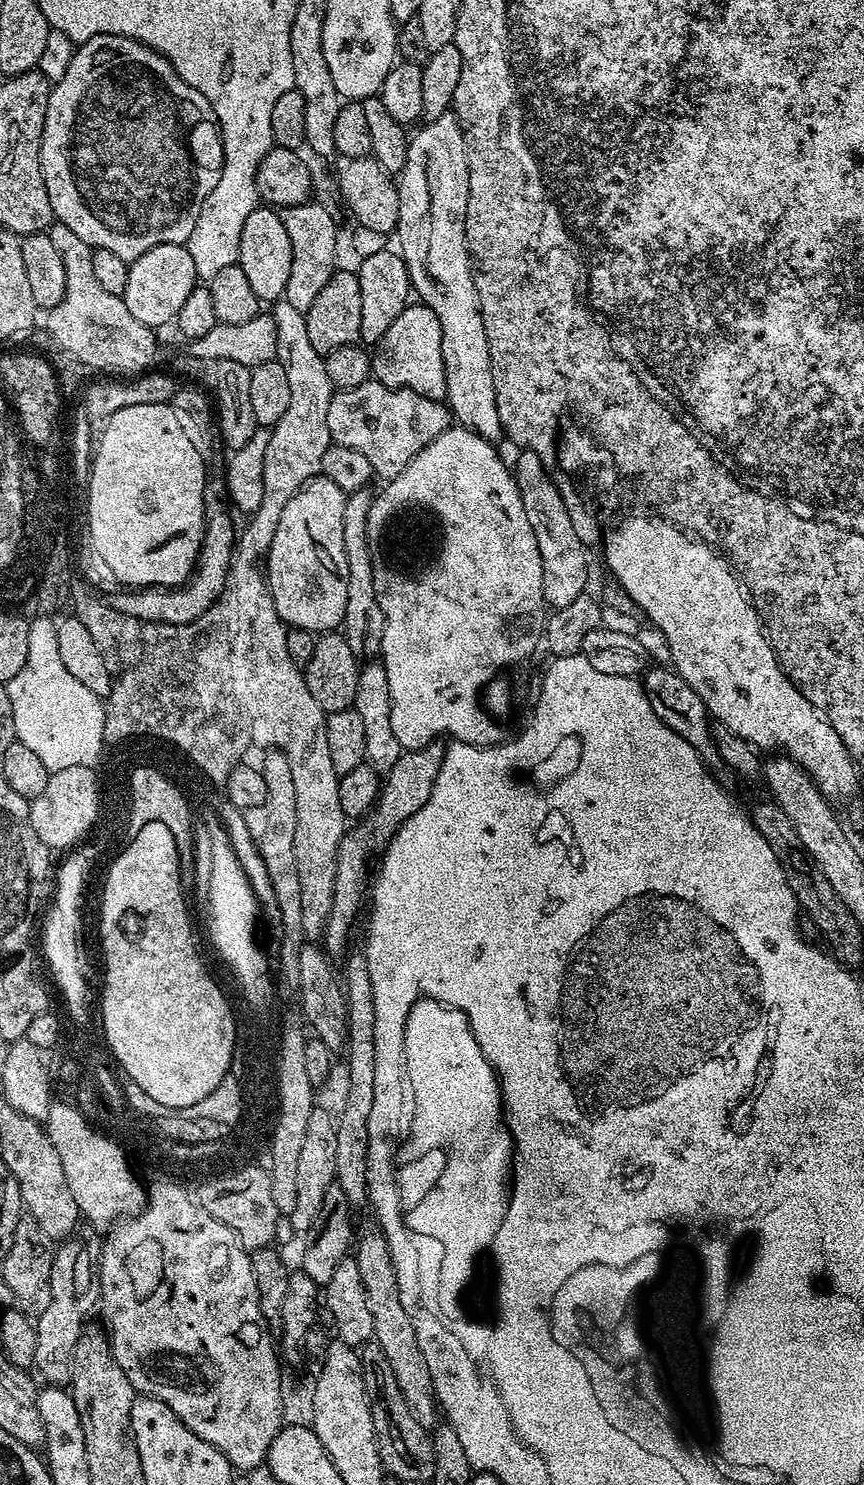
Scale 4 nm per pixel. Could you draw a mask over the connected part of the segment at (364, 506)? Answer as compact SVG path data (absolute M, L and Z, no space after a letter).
M371 487L359 488L358 491L345 495L342 510L342 542L346 546L346 566L348 567L346 614L342 633L350 649L359 658L379 657L384 637L384 615L380 605L380 593L374 590L374 566L368 541L368 519L373 499L374 492Z

